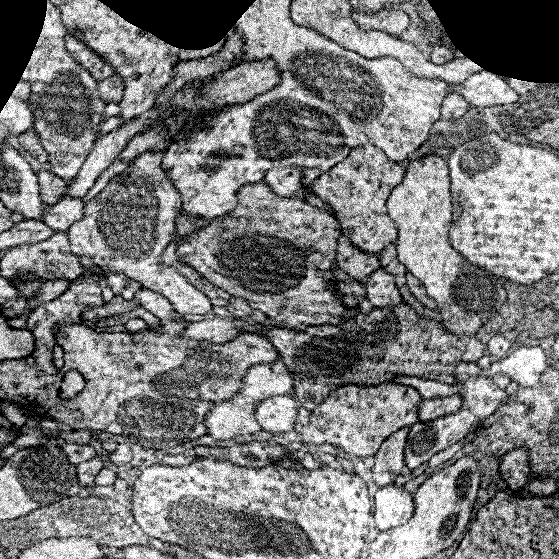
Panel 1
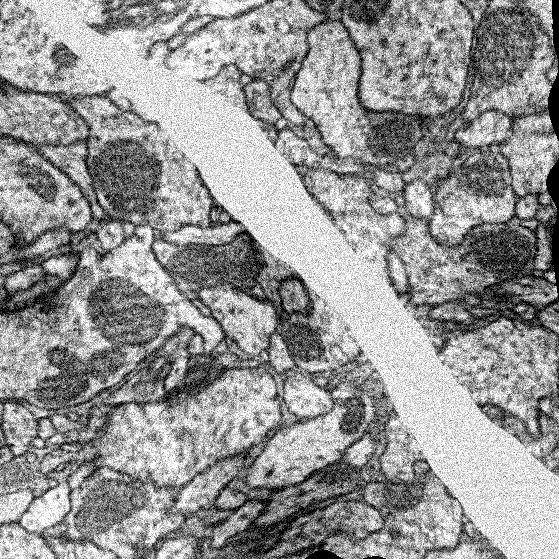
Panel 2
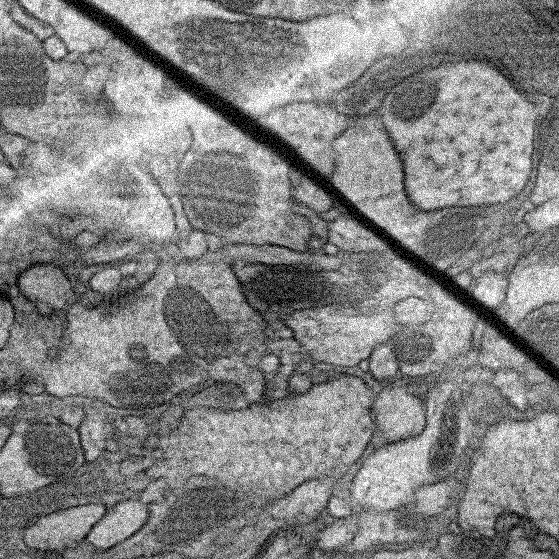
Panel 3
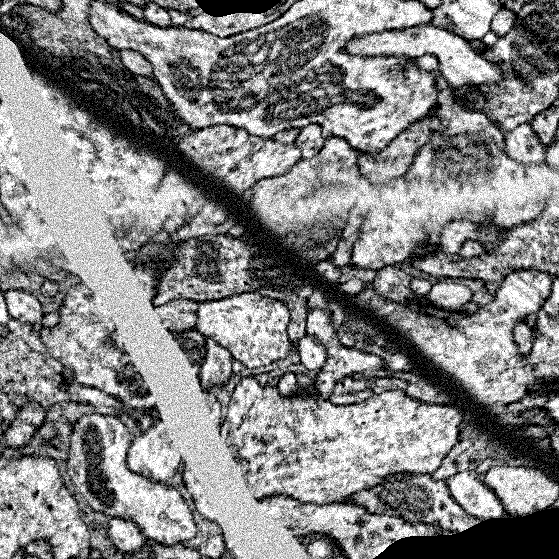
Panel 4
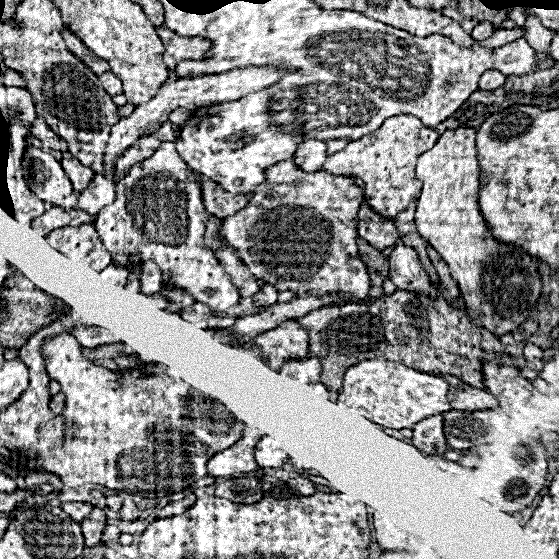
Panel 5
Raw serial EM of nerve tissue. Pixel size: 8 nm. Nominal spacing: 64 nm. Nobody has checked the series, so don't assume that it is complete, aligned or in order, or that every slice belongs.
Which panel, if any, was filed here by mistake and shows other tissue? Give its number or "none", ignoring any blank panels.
none

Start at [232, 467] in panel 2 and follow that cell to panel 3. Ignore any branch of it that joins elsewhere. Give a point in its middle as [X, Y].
[303, 505]

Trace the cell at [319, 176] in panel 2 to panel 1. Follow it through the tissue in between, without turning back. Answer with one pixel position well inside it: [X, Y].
[479, 399]

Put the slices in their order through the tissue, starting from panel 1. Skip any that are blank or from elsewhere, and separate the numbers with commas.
1, 5, 4, 3, 2

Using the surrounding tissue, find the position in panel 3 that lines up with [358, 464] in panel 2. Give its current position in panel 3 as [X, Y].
[436, 510]

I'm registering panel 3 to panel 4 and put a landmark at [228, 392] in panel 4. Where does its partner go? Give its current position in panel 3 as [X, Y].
[370, 386]

